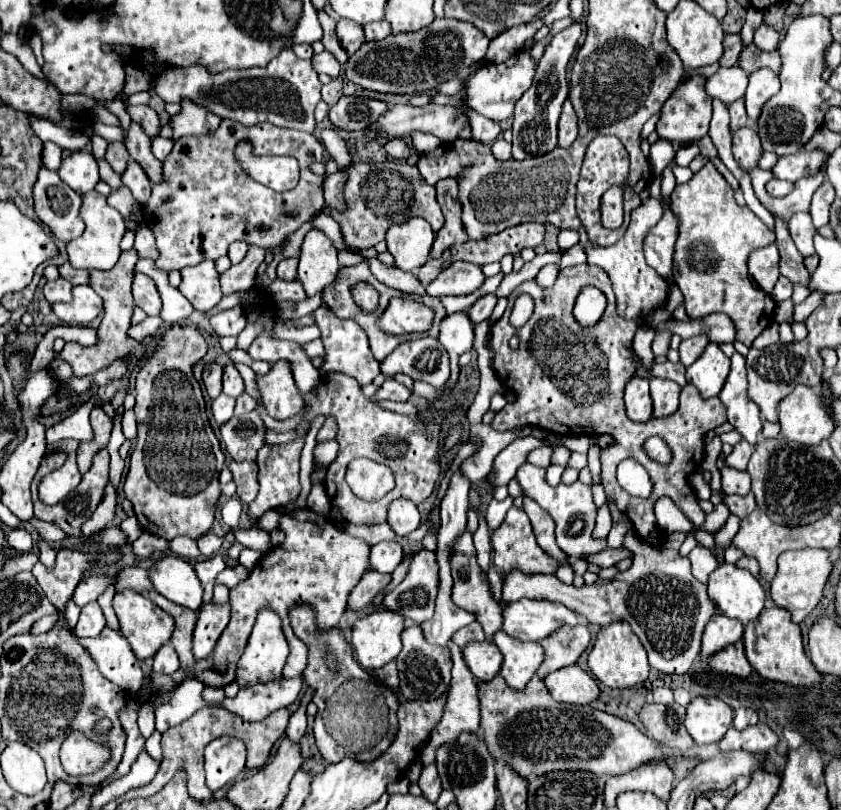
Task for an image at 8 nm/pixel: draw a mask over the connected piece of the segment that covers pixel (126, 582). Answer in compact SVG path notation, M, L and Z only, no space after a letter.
M126 567L120 571L118 575L118 583L116 583L116 591L124 591L124 589L134 589L136 593L146 593L152 589L152 583L148 579L146 569L142 567Z

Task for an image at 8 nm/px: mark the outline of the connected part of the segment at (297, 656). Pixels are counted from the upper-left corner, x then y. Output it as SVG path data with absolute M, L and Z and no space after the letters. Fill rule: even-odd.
M296 509L284 513L280 519L280 529L286 533L286 541L278 547L272 547L266 557L260 559L258 565L252 569L248 579L230 589L232 617L228 627L220 635L214 651L206 659L198 659L192 673L186 673L182 669L178 669L174 677L152 673L152 697L160 697L174 691L190 675L204 683L204 687L226 687L228 683L232 683L236 679L238 659L248 643L252 625L256 621L256 613L264 605L272 607L280 616L286 641L290 645L290 655L286 659L282 675L286 679L302 675L308 663L308 647L294 635L290 627L290 609L300 603L308 604L315 610L315 623L320 630L336 627L342 613L346 611L348 593L368 569L370 545L366 545L362 539L344 533L334 521L320 517L310 509Z

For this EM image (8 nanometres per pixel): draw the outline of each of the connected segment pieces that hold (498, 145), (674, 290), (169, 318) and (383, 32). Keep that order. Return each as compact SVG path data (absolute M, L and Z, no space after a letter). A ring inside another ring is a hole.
M498 137L498 139L492 143L492 155L494 155L498 161L510 159L510 143L504 141L502 137Z
M676 284L671 285L670 290L665 309L668 310L670 314L673 314L678 306L684 304L684 297Z
M138 261L136 263L136 271L148 275L156 287L158 287L158 293L162 297L162 311L160 311L160 317L166 321L166 323L178 323L178 321L184 321L188 319L188 315L194 311L194 307L190 305L190 301L180 293L178 288L170 287L168 279L168 273L160 271L154 263L150 261Z
M376 21L364 25L364 33L366 41L382 41L384 37L388 37L388 33L392 33L392 27L388 25L388 21Z

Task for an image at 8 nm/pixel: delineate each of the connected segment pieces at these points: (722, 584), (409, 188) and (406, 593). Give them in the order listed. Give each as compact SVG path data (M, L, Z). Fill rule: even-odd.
M724 563L710 575L708 595L722 615L740 619L744 625L756 621L764 609L764 589L758 579L736 565Z
M384 161L384 163L358 163L346 169L348 181L344 187L346 195L346 211L328 211L342 229L346 243L352 249L364 251L374 247L376 243L384 241L388 227L396 223L406 223L408 217L422 217L426 219L434 233L438 233L444 225L444 215L436 201L436 189L426 185L420 177L418 169L410 163L402 161Z
M418 551L410 563L404 581L386 595L382 607L400 613L422 625L434 615L434 599L438 593L438 563L434 551Z

